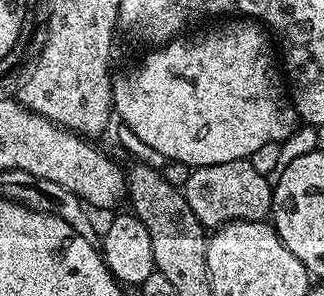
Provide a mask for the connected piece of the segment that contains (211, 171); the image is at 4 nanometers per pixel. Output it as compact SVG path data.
M252 160L198 165L190 168L185 177L183 192L195 219L212 231L232 221L264 221L273 207L273 185L269 177L255 171Z

